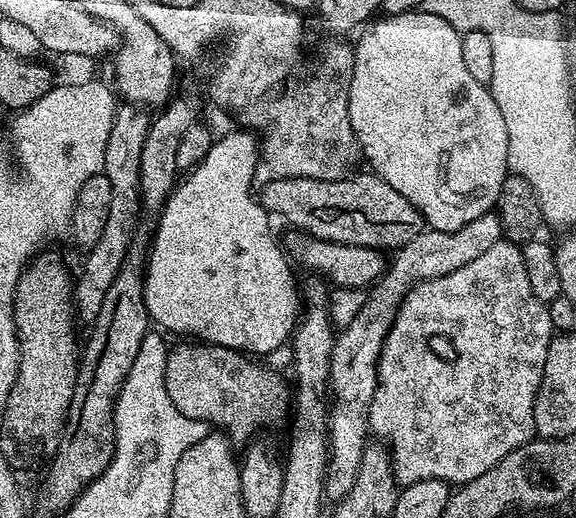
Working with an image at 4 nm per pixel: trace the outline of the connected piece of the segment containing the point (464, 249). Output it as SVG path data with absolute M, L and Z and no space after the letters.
M493 211L479 215L479 219L467 223L467 227L459 231L448 233L426 228L396 250L394 257L397 258L388 262L385 274L368 290L369 298L362 303L361 310L346 323L342 333L340 330L336 334L329 368L329 462L325 467L325 497L331 499L330 502L342 501L351 491L355 475L359 475L359 463L363 459L369 433L369 408L377 386L377 364L389 329L397 318L401 300L420 281L451 275L451 271L467 267L467 263L479 259L483 251L495 247L502 237L501 220Z

